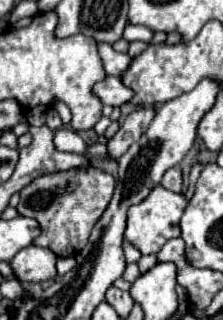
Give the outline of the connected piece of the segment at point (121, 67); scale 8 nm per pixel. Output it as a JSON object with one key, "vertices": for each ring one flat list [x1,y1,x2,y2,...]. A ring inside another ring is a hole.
{"vertices":[[98,43,98,55,100,55,102,63,104,63,106,73,116,75,116,77,120,77,128,69,128,65,132,61,126,53,114,51,112,45,108,45,108,43]]}

